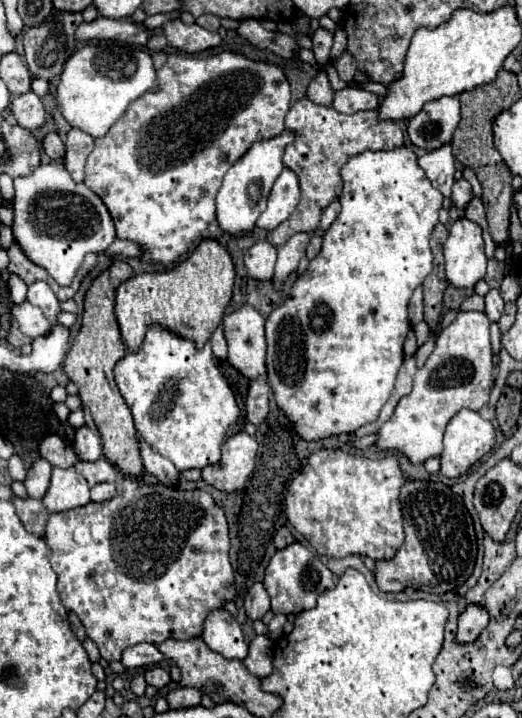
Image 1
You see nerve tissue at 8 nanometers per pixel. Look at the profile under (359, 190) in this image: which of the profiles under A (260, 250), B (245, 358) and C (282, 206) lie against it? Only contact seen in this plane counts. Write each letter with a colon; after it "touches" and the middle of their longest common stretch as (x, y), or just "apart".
A: apart
B: touches (265, 345)
C: apart

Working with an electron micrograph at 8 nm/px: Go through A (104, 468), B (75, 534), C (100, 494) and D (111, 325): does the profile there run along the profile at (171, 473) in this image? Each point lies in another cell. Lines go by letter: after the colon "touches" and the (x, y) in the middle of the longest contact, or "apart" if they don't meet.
A: apart
B: touches (164, 483)
C: apart
D: touches (139, 454)

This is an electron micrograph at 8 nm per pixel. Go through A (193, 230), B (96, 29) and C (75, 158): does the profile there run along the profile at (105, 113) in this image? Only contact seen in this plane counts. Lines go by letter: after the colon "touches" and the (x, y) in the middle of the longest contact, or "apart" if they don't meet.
A: touches (131, 103)
B: touches (116, 42)
C: touches (83, 131)

